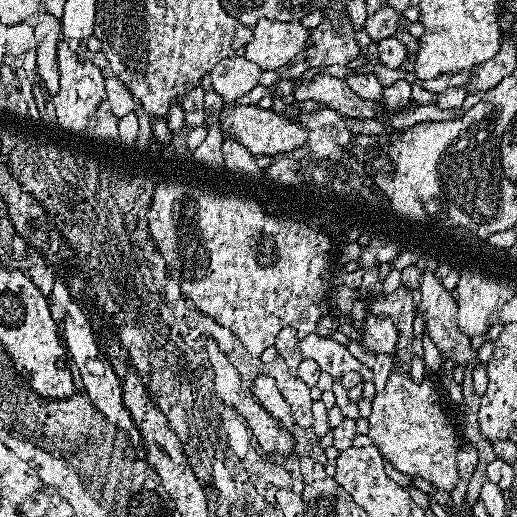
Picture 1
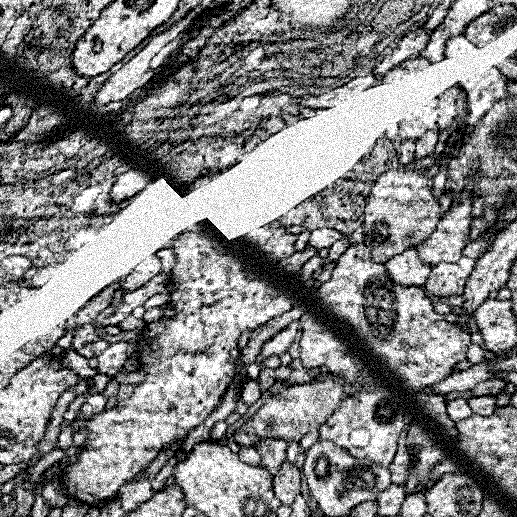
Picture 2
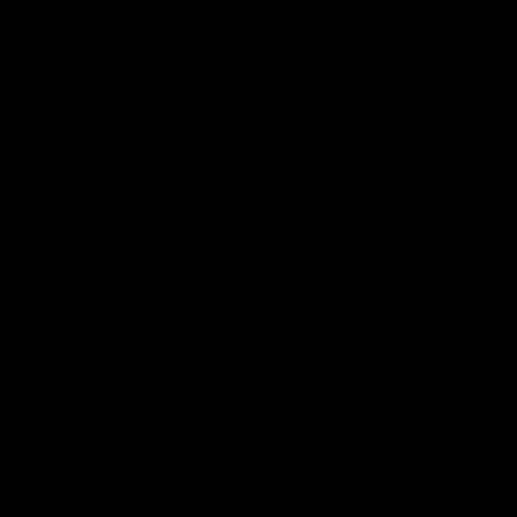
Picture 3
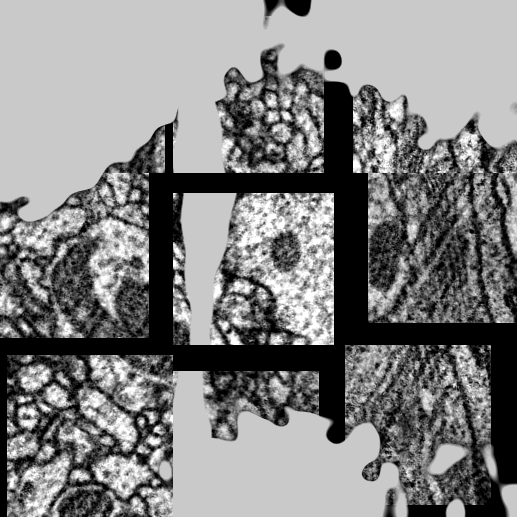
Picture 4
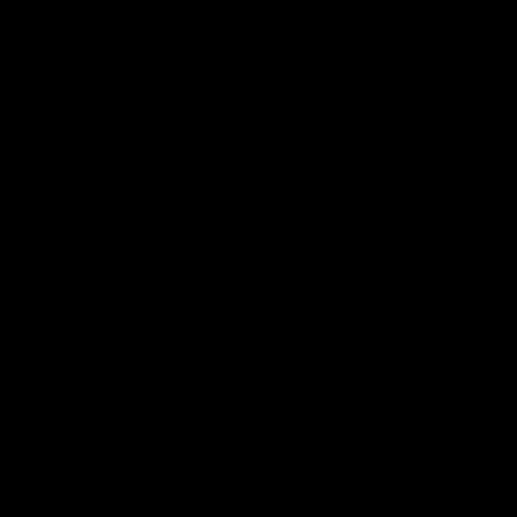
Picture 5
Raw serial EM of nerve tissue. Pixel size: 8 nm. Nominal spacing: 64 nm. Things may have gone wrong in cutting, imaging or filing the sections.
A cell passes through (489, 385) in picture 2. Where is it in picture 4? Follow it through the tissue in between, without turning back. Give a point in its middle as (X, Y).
(47, 450)

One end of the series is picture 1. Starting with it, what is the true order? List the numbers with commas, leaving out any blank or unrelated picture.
1, 4, 2

